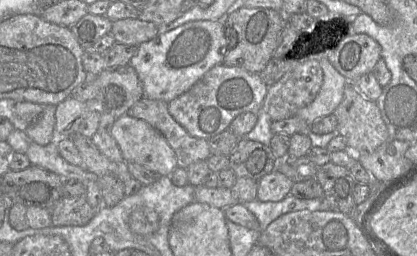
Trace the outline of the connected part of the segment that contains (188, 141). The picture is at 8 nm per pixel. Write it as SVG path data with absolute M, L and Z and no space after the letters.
M143 97L128 110L127 115L144 120L158 130L174 150L180 168L187 169L192 163L211 156L208 140L188 134L171 116L165 101Z

